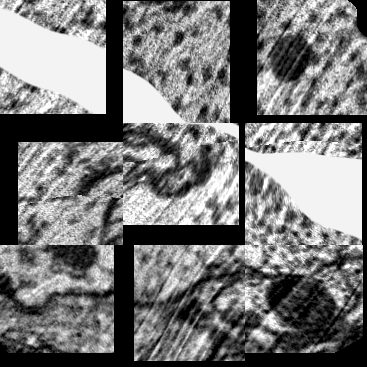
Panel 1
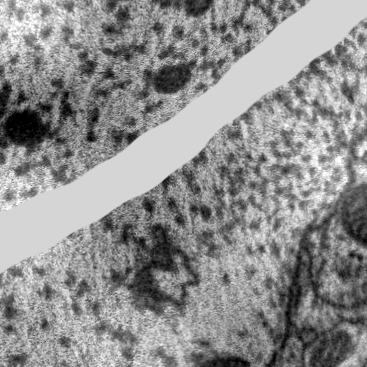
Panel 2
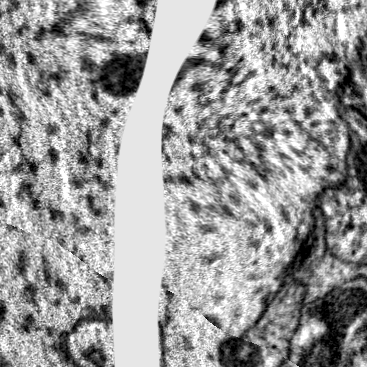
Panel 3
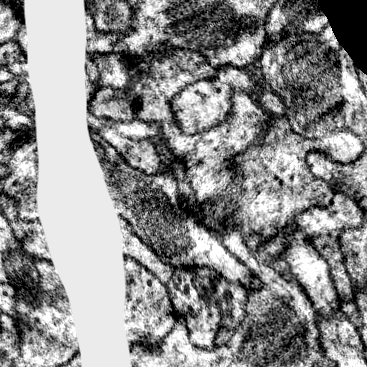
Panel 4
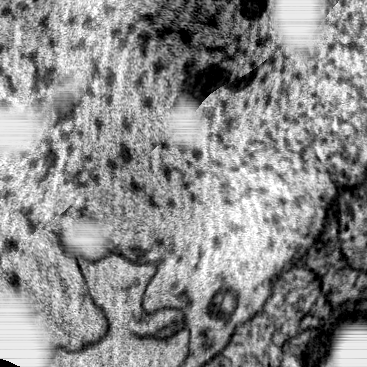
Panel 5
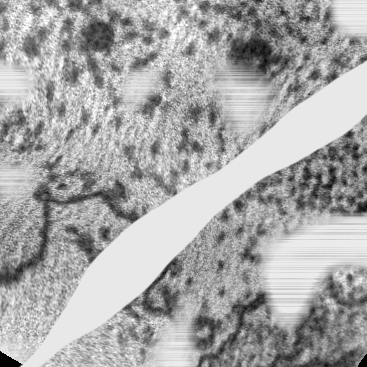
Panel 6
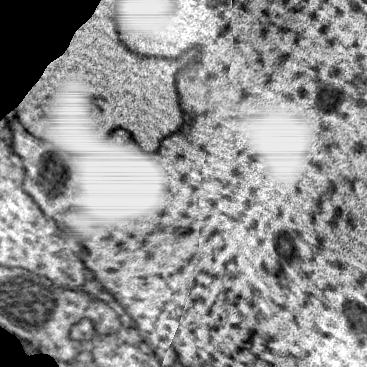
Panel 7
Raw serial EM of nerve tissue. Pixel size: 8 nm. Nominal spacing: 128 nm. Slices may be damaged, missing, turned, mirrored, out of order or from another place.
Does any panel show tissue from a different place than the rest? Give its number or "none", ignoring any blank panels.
4

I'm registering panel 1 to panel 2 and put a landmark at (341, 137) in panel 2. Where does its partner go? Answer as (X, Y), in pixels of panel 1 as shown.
(342, 245)

